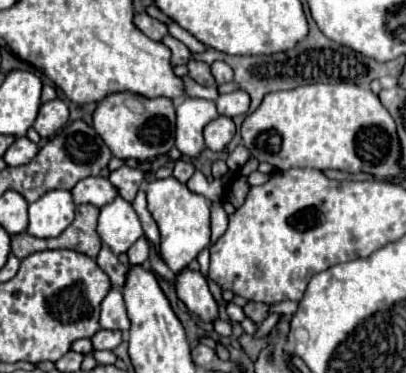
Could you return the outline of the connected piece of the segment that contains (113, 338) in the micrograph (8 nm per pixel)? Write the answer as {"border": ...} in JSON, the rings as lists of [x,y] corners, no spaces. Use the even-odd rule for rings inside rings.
{"border":[[[101,329],[91,341],[93,341],[95,349],[111,349],[113,351],[123,341],[123,335],[121,335],[121,331],[105,331],[105,329]]]}

